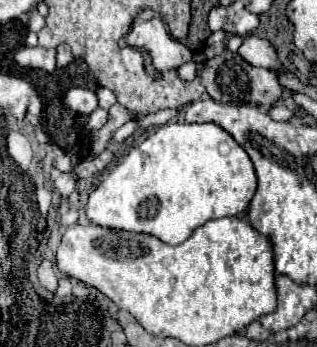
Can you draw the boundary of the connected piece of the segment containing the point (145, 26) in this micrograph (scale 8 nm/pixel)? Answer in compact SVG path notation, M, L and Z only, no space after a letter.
M160 18L136 22L132 32L126 36L126 42L134 48L146 50L152 56L152 64L158 72L180 68L184 62L192 60L192 52L166 32L166 26Z

